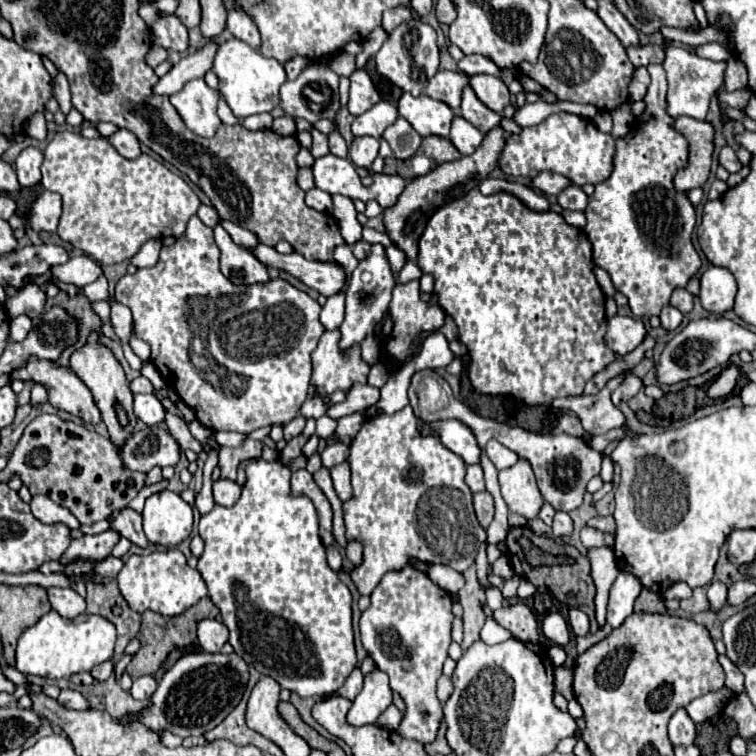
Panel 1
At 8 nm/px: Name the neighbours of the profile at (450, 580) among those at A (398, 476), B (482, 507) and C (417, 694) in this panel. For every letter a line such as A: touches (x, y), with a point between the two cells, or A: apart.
A: touches (445, 564)
B: apart
C: touches (436, 584)

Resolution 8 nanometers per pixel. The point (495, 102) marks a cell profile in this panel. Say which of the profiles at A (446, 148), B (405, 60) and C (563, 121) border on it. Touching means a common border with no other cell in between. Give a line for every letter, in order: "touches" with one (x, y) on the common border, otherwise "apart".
A: apart
B: apart
C: apart

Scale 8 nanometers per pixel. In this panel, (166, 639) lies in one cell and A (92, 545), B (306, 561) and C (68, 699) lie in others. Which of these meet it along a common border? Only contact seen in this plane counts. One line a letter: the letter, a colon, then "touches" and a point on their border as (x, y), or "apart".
A: apart
B: touches (218, 610)
C: apart

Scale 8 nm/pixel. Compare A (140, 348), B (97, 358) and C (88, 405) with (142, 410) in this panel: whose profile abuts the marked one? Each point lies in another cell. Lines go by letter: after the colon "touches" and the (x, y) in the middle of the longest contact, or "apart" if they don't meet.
A: apart
B: touches (133, 408)
C: apart

